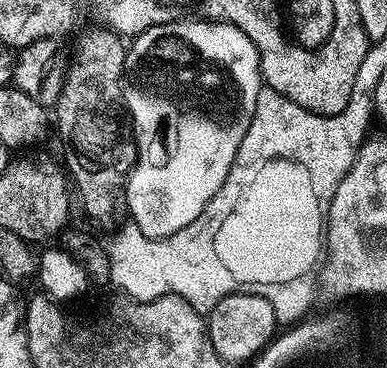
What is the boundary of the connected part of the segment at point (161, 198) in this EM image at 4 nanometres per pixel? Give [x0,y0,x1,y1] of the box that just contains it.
[123,20,263,238]

